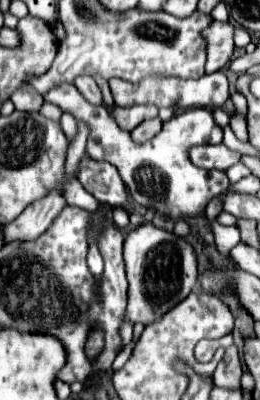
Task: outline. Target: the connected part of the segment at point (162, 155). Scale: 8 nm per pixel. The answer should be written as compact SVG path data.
M56 84L44 94L44 102L52 102L60 106L64 112L70 112L76 120L86 120L90 124L90 144L88 154L90 158L110 162L118 168L126 188L134 202L142 206L154 206L158 212L168 216L198 216L204 212L206 204L222 194L230 182L226 172L220 170L200 170L196 168L190 158L188 150L198 144L220 144L222 142L222 128L214 122L210 108L190 108L182 110L172 120L164 122L162 132L154 136L154 140L146 144L134 144L128 132L122 132L118 124L108 116L104 106L90 104L74 84Z

